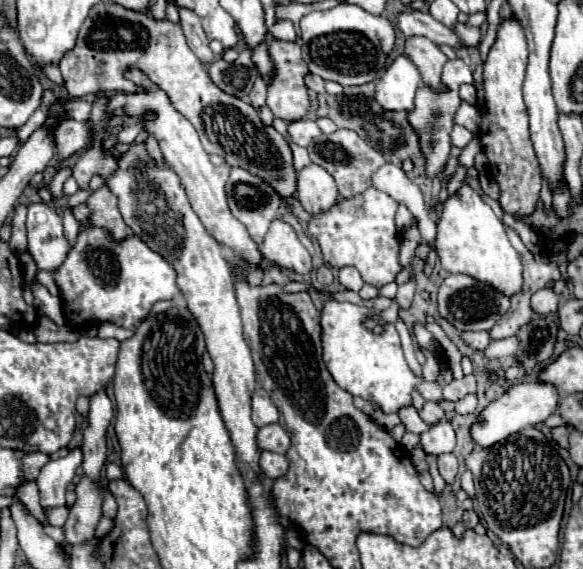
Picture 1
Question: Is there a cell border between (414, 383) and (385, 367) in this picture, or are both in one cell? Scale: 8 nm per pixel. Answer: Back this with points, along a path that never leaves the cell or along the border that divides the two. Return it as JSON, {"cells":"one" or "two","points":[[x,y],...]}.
{"cells":"one","points":[[400,379]]}

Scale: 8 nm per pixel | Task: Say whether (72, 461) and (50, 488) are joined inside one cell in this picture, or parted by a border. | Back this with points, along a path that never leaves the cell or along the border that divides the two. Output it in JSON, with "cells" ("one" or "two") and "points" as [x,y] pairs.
{"cells":"one","points":[[54,474]]}

